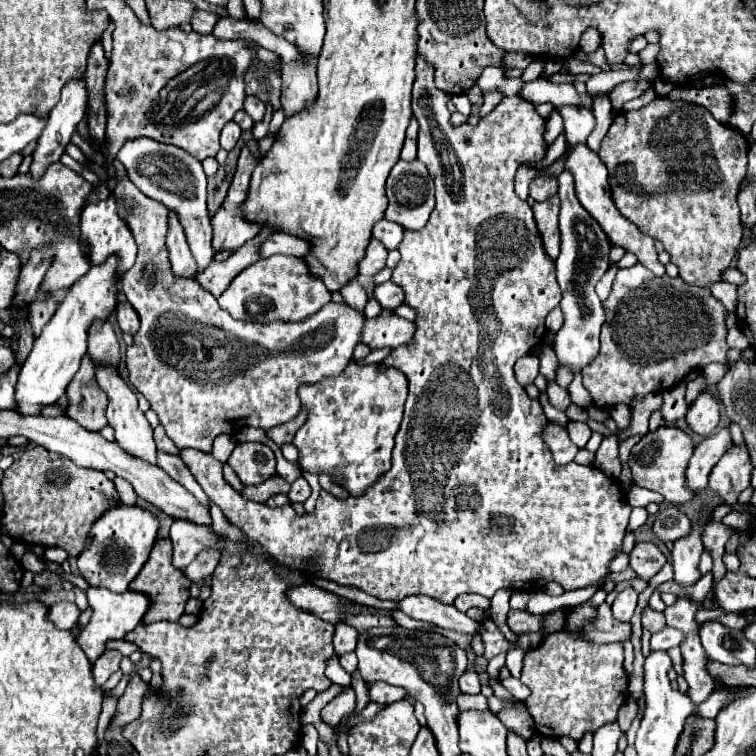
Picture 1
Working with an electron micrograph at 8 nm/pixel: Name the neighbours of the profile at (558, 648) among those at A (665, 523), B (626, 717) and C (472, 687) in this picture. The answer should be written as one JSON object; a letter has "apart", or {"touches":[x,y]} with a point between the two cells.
{"A":"apart","B":{"touches":[619,708]},"C":"apart"}

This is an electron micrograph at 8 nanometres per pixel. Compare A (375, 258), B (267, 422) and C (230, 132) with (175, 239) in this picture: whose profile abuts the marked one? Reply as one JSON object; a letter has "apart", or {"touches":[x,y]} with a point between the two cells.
{"A":"apart","B":{"touches":[167,252]},"C":"apart"}

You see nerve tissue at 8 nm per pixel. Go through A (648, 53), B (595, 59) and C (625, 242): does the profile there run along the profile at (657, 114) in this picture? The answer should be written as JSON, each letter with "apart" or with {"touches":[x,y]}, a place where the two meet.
{"A":"apart","B":"apart","C":{"touches":[615,203]}}

